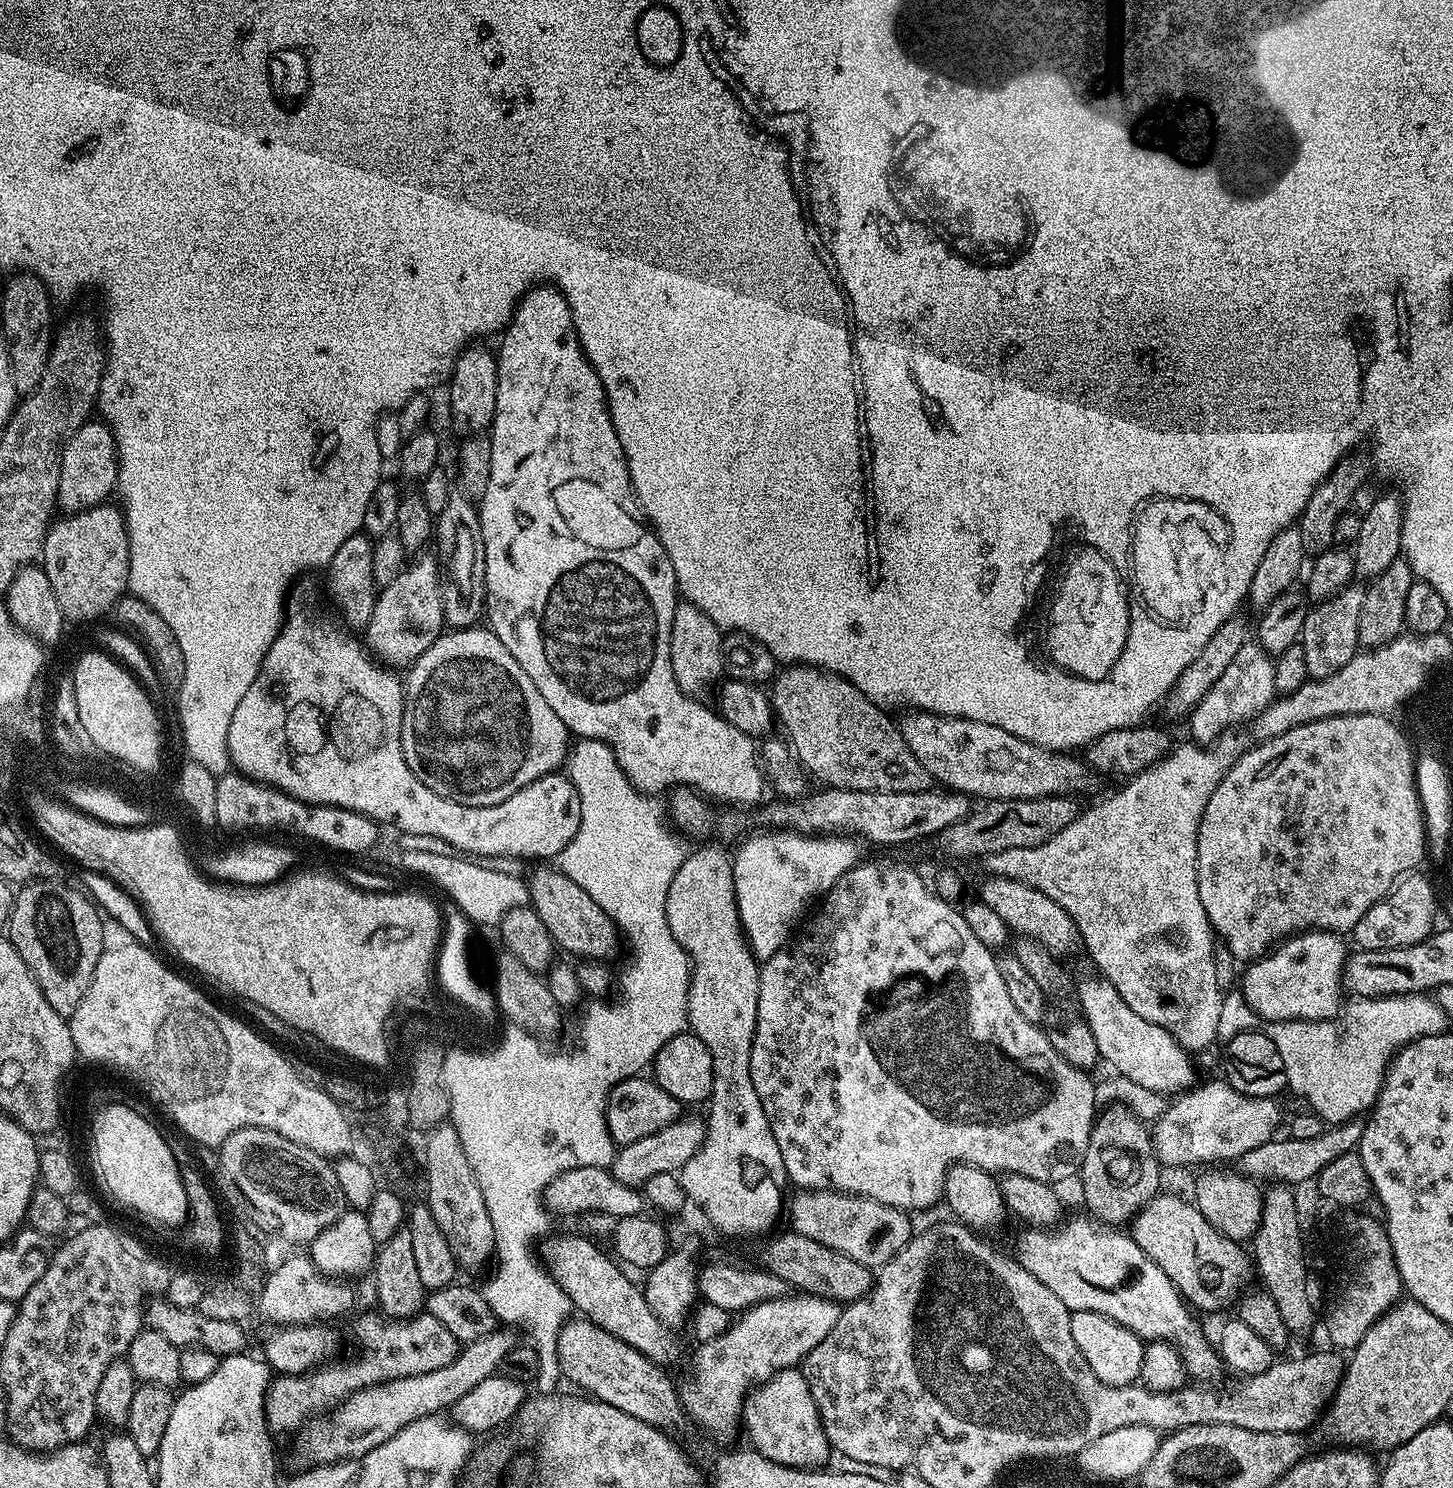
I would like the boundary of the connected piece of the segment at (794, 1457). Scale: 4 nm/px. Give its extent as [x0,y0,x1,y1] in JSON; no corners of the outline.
[742,1367,830,1470]

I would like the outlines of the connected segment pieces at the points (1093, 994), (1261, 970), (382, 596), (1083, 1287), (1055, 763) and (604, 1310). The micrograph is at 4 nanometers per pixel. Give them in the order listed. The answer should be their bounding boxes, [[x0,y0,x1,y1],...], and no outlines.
[[1075,975,1197,1092],[1242,930,1350,1021],[367,554,445,665],[1014,1215,1222,1382],[898,710,1097,801],[538,1234,680,1366]]

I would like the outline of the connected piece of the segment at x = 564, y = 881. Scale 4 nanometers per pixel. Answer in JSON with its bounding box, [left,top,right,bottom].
[526,866,622,961]

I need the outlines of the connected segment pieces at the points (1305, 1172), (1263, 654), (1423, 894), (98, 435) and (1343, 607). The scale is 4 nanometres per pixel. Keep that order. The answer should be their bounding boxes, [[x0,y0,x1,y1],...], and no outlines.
[[1238,1118,1365,1186],[1190,642,1277,746],[1350,870,1437,952],[56,418,120,513],[1298,586,1365,680]]

